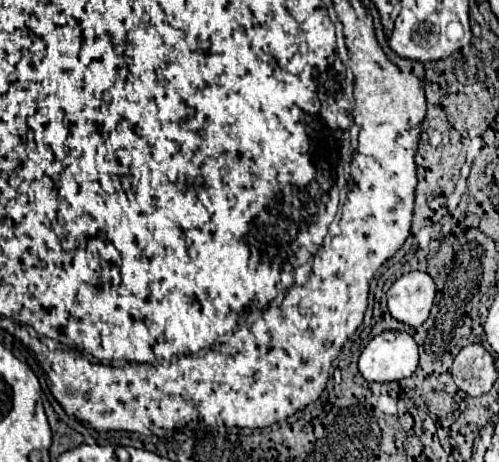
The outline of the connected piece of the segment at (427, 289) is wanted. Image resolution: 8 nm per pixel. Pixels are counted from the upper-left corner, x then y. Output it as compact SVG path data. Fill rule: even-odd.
M427 272L403 274L387 292L387 306L395 320L407 326L421 326L429 318L435 300L435 282Z

